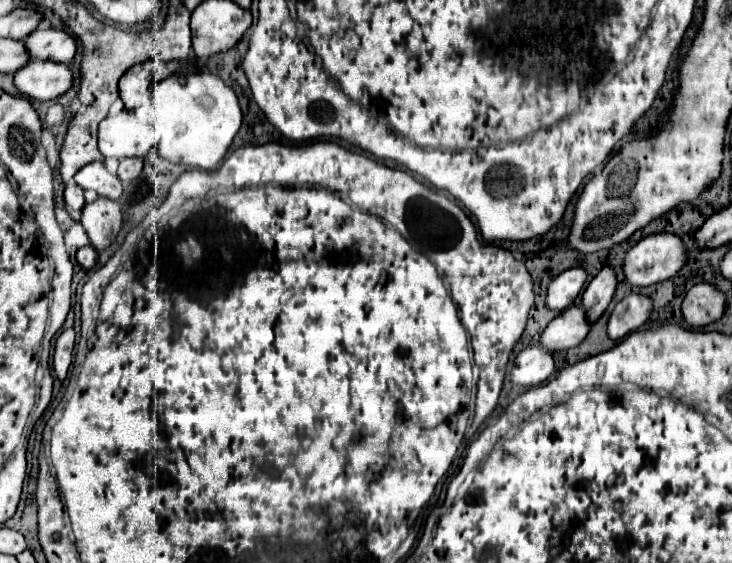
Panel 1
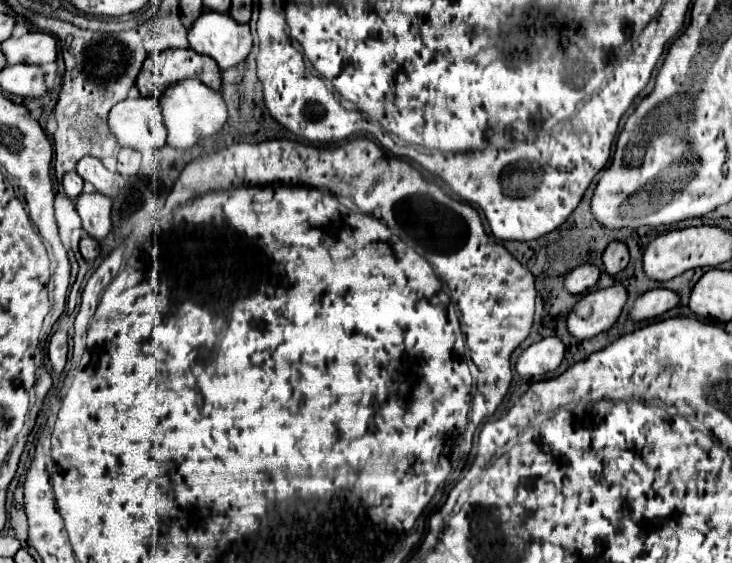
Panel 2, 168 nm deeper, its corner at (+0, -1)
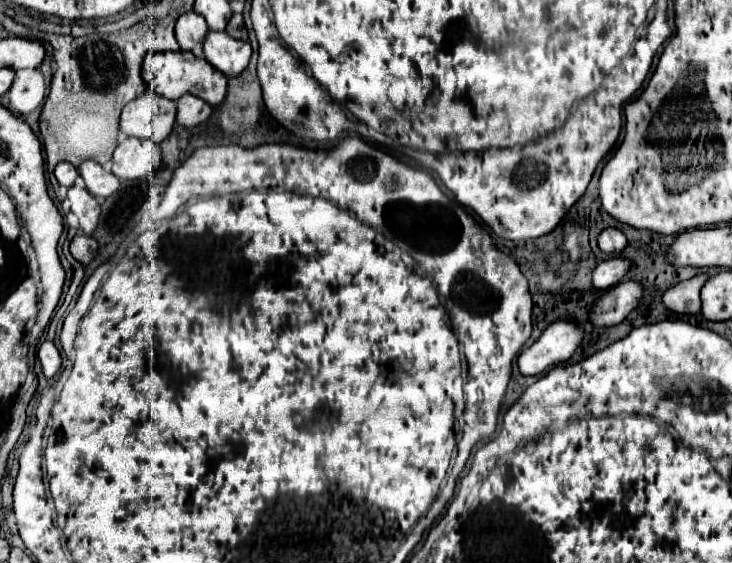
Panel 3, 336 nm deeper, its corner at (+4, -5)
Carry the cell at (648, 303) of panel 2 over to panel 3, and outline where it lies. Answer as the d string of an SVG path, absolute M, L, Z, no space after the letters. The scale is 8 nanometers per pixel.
M696 275L688 281L682 281L682 283L670 287L660 297L662 305L668 311L674 311L680 315L698 315L698 311L700 311L700 289L706 283L706 279L708 279L708 275Z

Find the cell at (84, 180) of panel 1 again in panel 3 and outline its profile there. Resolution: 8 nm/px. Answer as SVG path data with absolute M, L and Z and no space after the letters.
M84 161L78 167L78 171L80 171L80 177L86 183L86 189L94 197L110 197L112 193L116 193L118 177L114 177L112 173L106 173L102 169L102 165L98 165L96 161Z

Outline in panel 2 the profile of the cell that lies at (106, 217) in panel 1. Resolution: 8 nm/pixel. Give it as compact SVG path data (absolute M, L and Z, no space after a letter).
M80 193L80 197L76 197L76 211L90 237L100 241L110 233L110 207L112 199L102 193Z

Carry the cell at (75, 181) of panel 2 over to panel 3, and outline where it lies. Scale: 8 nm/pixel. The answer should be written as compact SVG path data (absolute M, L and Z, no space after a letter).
M60 163L60 165L56 165L54 175L56 175L56 179L58 179L60 185L72 187L74 181L76 181L76 177L78 177L78 171L76 171L76 167L70 165L70 163Z

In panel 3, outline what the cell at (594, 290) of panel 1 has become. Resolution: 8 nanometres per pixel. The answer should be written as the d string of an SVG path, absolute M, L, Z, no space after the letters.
M604 229L598 237L598 245L608 255L620 255L626 247L626 237L618 229Z

